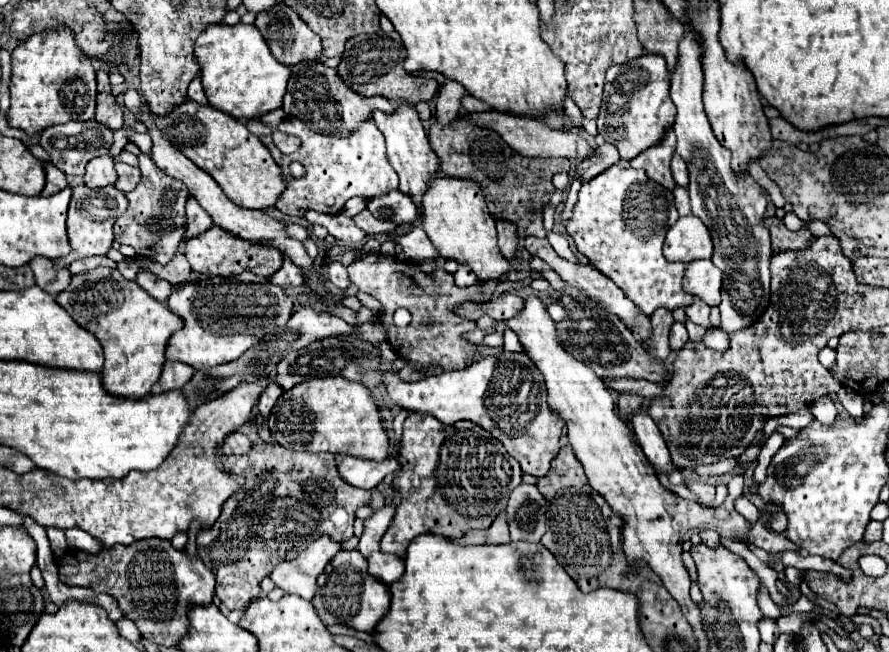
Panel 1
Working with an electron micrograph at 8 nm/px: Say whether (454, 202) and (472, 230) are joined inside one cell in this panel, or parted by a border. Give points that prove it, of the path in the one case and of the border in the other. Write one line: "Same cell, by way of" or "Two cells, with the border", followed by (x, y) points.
Same cell, by way of (462, 215)

